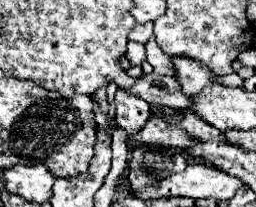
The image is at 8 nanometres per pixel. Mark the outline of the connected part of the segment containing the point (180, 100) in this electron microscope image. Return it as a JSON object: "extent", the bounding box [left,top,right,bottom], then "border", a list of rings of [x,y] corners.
{"extent":[129,75,191,109],"border":[[[145,75],[141,77],[133,87],[129,87],[131,93],[143,97],[147,103],[159,103],[173,109],[189,109],[191,97],[181,93],[181,85],[175,77],[157,77],[157,75]]]}

